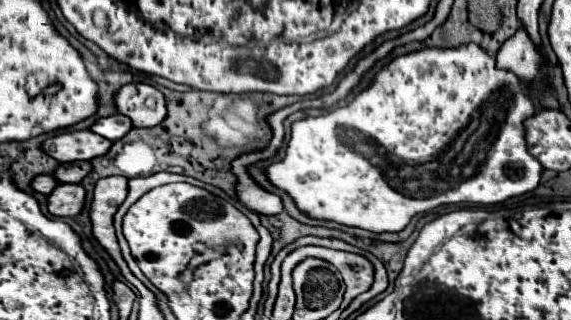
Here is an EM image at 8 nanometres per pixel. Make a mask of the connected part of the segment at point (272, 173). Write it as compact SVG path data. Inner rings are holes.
M475 43L457 47L457 49L421 49L403 57L393 59L387 67L383 67L375 81L371 83L369 89L359 93L349 105L335 107L319 117L307 117L303 121L293 123L291 127L291 141L287 145L287 155L281 163L269 165L267 167L267 177L273 185L279 189L285 189L297 203L301 211L305 211L309 217L315 219L327 219L327 221L337 221L341 225L349 227L361 227L373 233L383 233L383 231L401 231L405 225L411 221L413 215L425 213L433 207L439 205L449 205L449 203L481 203L481 205L493 205L501 203L509 197L523 195L527 191L533 191L539 185L541 177L541 163L533 159L527 153L525 147L525 131L523 131L523 121L535 113L533 101L527 97L525 85L509 71L497 69L495 59L487 55L481 47Z

